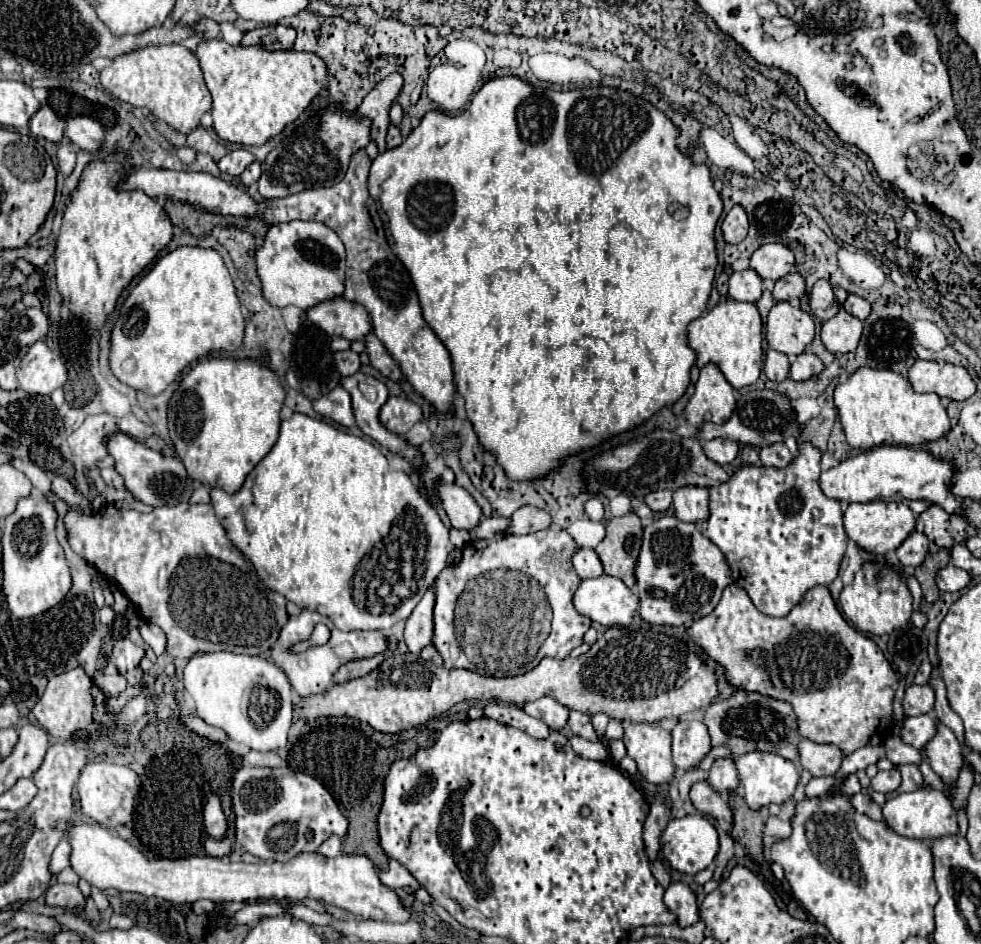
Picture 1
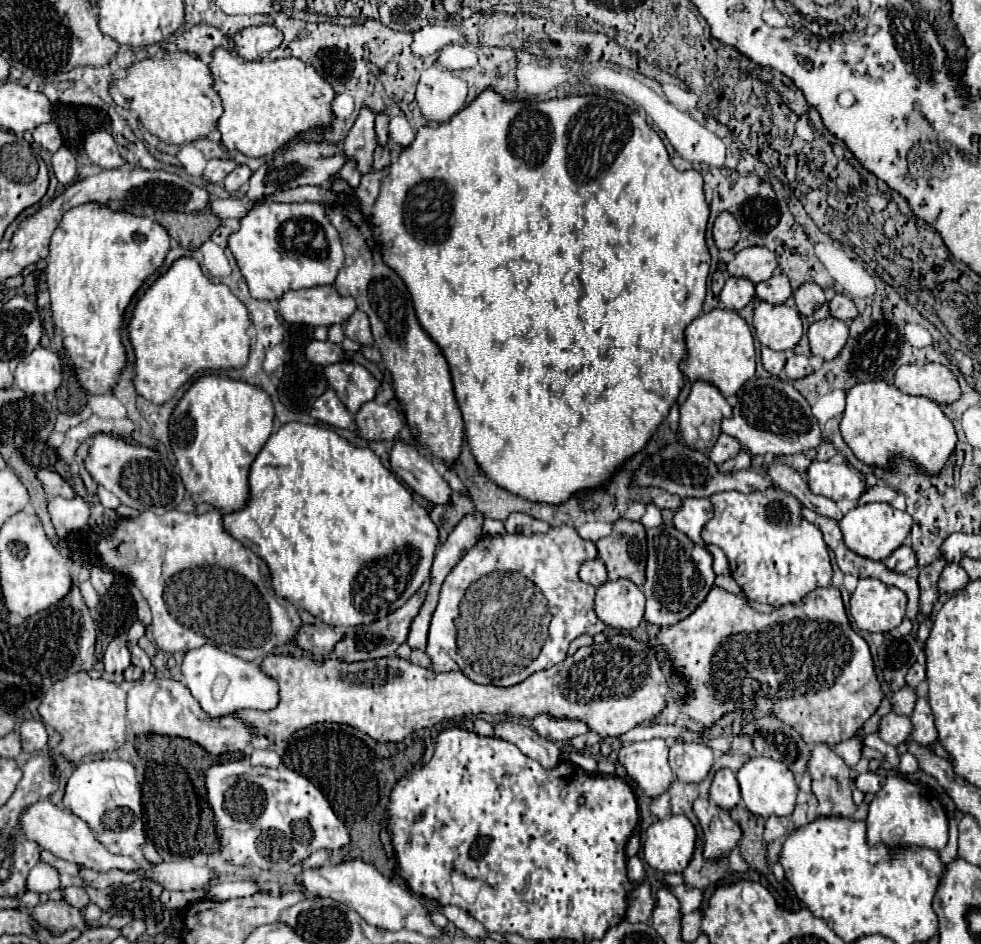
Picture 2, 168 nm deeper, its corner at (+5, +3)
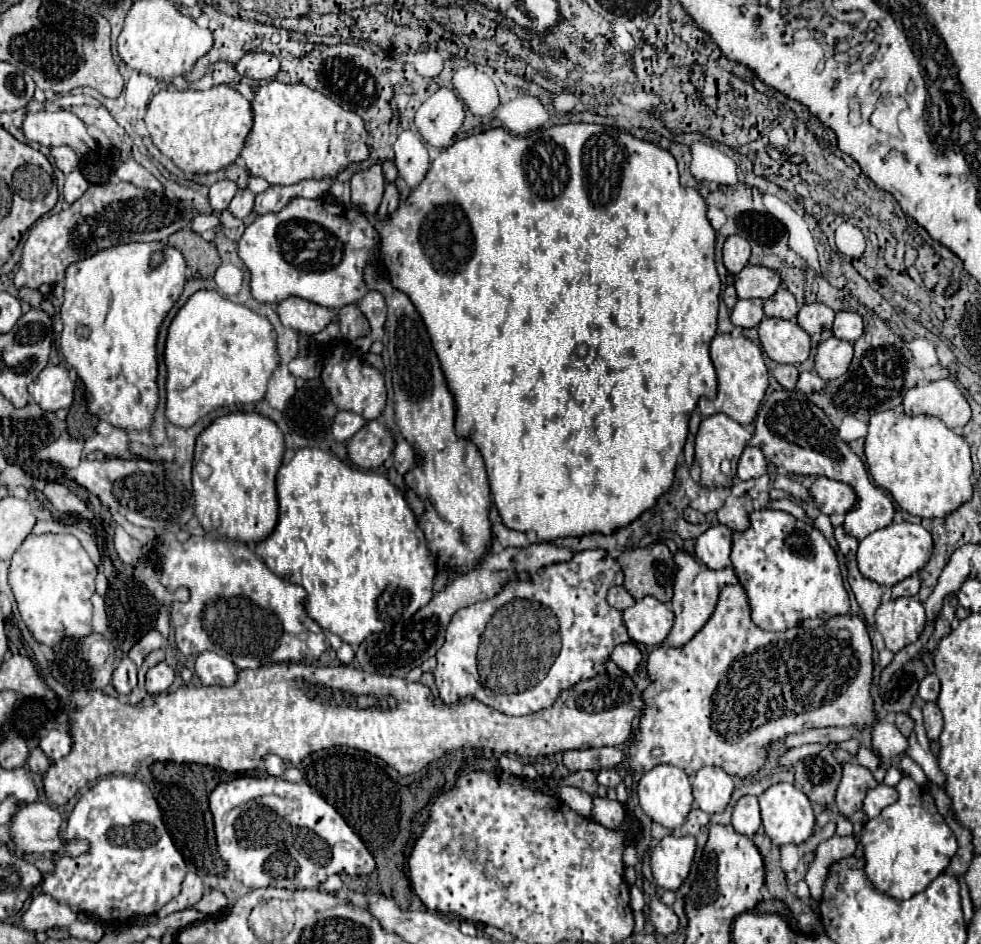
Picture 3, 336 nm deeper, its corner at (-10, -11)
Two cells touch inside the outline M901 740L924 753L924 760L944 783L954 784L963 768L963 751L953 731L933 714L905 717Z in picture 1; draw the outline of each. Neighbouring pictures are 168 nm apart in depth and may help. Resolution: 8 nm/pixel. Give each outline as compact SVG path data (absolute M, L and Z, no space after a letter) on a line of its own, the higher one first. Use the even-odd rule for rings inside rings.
M930 713L905 717L900 733L901 740L923 752L925 745L933 738L937 721L938 718Z
M937 721L933 738L924 748L924 760L944 783L954 784L963 768L963 751L953 731Z

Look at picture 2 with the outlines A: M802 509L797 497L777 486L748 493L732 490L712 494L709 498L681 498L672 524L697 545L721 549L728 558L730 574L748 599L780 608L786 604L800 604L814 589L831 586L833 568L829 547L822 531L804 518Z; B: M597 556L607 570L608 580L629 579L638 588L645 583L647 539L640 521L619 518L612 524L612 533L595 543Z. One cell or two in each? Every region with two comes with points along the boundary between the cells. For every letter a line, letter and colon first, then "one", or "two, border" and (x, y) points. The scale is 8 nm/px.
A: two, border (709, 498), (712, 506), (712, 515), (703, 525), (700, 532), (701, 541), (705, 545)
B: one

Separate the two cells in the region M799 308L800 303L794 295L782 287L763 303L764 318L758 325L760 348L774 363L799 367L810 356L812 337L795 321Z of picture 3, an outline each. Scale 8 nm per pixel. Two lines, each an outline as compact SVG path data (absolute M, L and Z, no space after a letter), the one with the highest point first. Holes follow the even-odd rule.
M782 287L763 303L764 316L770 318L795 320L799 308L800 303L794 295Z
M764 316L758 336L762 352L774 363L799 367L810 356L812 337L795 320Z

